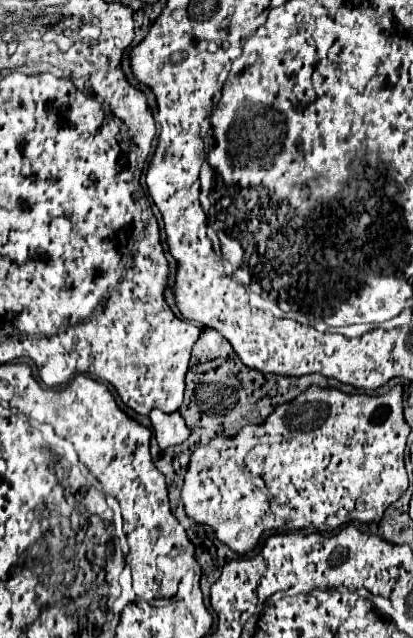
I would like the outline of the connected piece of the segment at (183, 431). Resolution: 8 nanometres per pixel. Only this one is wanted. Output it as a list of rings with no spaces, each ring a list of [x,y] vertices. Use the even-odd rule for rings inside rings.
[[[151,410],[149,420],[161,448],[181,444],[189,436],[189,428],[185,426],[185,420],[179,416],[179,412],[165,414],[161,410]]]

